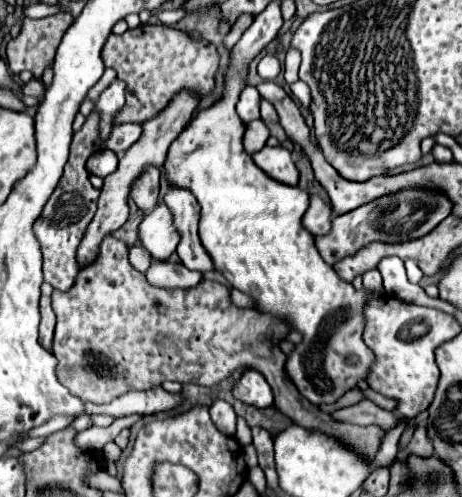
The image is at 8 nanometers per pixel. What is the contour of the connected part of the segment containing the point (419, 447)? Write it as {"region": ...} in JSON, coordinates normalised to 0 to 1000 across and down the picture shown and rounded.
{"region":[[[905,857],[905,861],[900,861],[900,869],[896,869],[887,893],[883,893],[883,901],[874,901],[874,905],[866,909],[866,926],[870,926],[870,930],[883,922],[883,909],[900,909],[900,913],[909,913],[909,918],[935,918],[939,901],[935,901],[935,889],[931,889],[918,857]]]}

